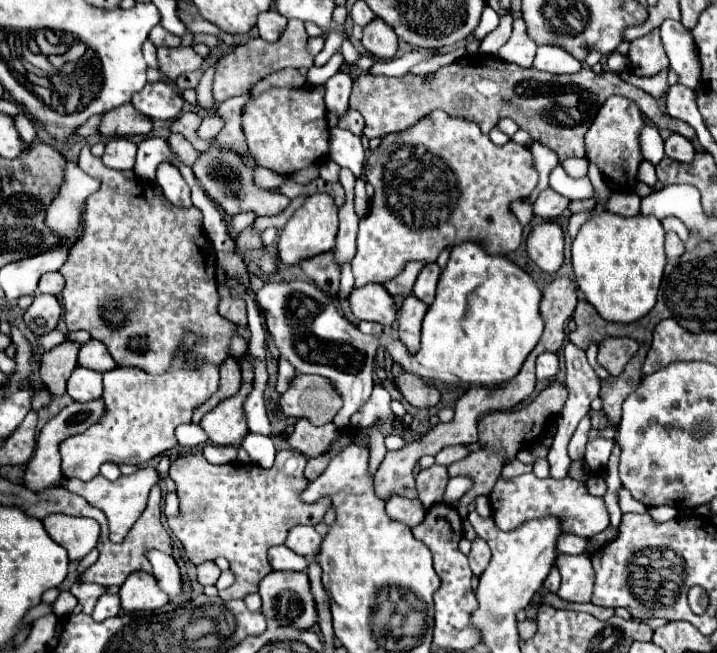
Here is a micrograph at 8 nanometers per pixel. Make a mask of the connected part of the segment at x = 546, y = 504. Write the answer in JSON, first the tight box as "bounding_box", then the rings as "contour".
{"bounding_box":[489,475,609,537],"contour":[[[519,475],[509,481],[499,479],[489,495],[493,507],[493,521],[501,531],[513,531],[527,519],[559,517],[561,529],[579,537],[593,537],[609,527],[609,513],[601,497],[587,493],[583,481],[575,479],[537,479],[535,475]]]}

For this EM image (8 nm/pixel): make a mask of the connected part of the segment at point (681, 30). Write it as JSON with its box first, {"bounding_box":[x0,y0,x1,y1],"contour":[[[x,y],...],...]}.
{"bounding_box":[659,19,701,89],"contour":[[[671,19],[663,21],[659,31],[661,31],[665,51],[669,55],[671,69],[679,75],[679,83],[693,89],[701,87],[701,63],[697,57],[691,31],[687,31],[681,23]]]}

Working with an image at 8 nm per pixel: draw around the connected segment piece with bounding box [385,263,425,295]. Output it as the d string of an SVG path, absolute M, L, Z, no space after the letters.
M409 263L399 277L395 277L395 279L391 279L391 281L385 283L387 291L391 295L409 295L411 287L413 287L413 283L415 283L415 279L417 279L417 275L419 275L419 271L421 271L423 265L425 263Z

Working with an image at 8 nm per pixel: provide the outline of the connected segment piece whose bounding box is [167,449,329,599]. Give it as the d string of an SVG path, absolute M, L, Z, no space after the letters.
M277 451L275 465L271 469L255 467L255 465L241 465L241 463L227 463L227 465L211 465L201 453L197 455L181 455L177 457L171 467L169 467L169 477L177 483L177 493L179 493L179 503L181 503L181 515L170 517L168 526L181 541L185 555L189 561L195 565L215 559L223 555L231 571L235 573L237 581L229 587L219 591L221 599L243 599L247 593L255 593L259 581L271 571L271 565L267 561L267 549L273 545L281 545L287 537L287 531L295 525L317 525L321 523L325 511L329 509L329 503L325 501L315 501L315 503L305 503L301 501L301 493L307 489L309 481L303 475L305 469L305 455L299 451Z

